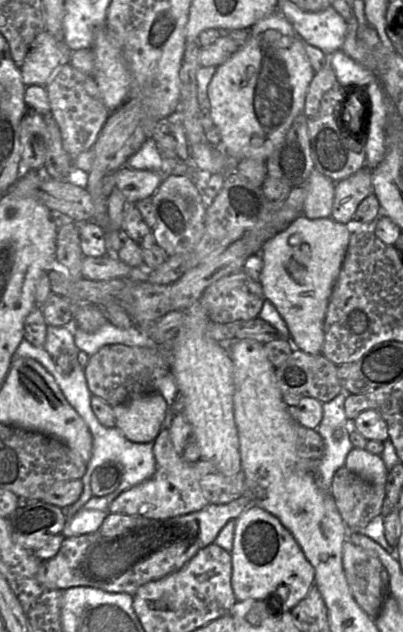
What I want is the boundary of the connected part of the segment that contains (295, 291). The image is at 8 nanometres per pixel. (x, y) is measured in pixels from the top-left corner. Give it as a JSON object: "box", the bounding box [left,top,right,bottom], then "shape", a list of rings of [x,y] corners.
{"box":[259,214,351,355],"shape":[[[303,214],[298,216],[285,230],[263,244],[259,252],[264,263],[259,282],[265,298],[275,305],[286,321],[292,343],[306,353],[312,355],[322,353],[325,316],[344,262],[351,234],[346,224],[336,222],[331,217],[309,219]]]}

